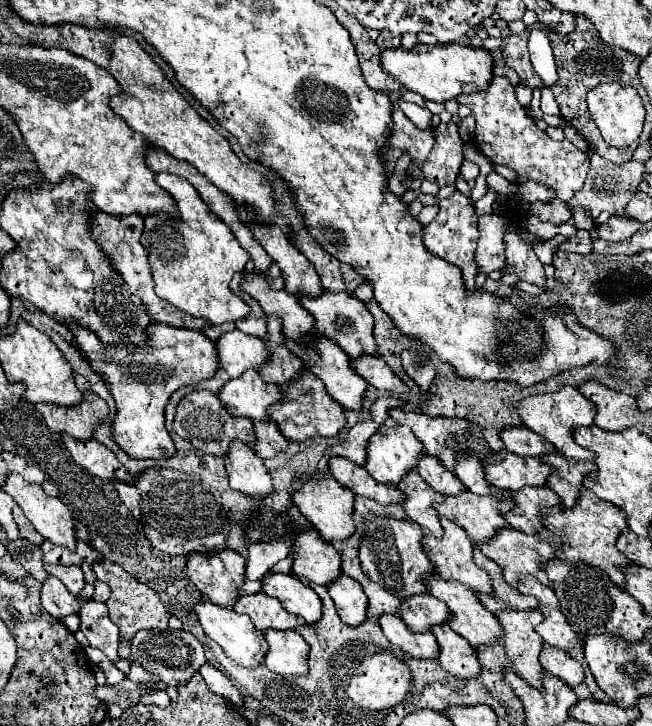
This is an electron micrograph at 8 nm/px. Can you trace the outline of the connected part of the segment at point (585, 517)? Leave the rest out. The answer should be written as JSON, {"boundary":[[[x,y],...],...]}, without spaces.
{"boundary":[[[581,486],[579,498],[573,508],[563,508],[563,506],[543,508],[541,524],[561,538],[563,546],[557,552],[559,558],[573,560],[573,562],[587,562],[591,566],[603,568],[619,588],[625,588],[625,574],[621,568],[629,564],[629,560],[615,548],[615,540],[619,538],[621,532],[629,528],[627,528],[627,516],[623,516],[623,512],[615,508],[615,504],[607,504],[599,500],[595,494],[591,494],[587,488]]]}

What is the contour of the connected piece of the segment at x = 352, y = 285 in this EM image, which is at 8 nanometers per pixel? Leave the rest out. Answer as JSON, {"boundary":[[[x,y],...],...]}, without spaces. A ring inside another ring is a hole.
{"boundary":[[[343,264],[343,268],[339,268],[339,272],[341,272],[343,282],[345,282],[345,286],[347,286],[347,290],[349,290],[349,292],[353,292],[359,284],[363,284],[363,278],[361,278],[361,276],[351,268],[351,266]]]}

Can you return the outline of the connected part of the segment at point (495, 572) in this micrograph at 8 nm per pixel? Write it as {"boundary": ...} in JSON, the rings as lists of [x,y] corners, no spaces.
{"boundary":[[[475,548],[475,552],[473,552],[473,562],[489,572],[489,578],[491,578],[491,584],[493,584],[493,594],[477,594],[477,598],[481,600],[481,604],[489,612],[497,612],[497,610],[503,610],[503,608],[517,608],[517,610],[537,608],[537,600],[533,596],[521,594],[517,588],[511,588],[503,580],[501,568],[493,560],[483,556],[479,548]]]}

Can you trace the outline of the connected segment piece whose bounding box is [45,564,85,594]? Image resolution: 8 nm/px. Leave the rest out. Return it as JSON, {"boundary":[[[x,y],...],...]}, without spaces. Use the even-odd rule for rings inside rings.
{"boundary":[[[45,564],[45,570],[51,576],[57,576],[71,594],[79,594],[83,590],[83,586],[85,586],[83,570],[79,566],[53,566],[53,564]]]}

